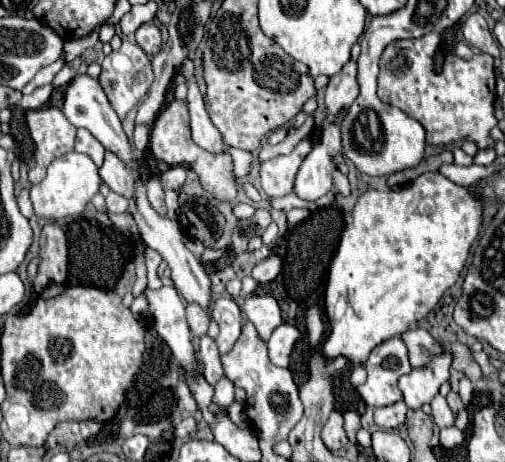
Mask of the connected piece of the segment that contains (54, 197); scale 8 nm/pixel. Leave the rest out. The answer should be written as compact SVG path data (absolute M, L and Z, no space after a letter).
M71 151L63 157L57 157L49 165L47 177L39 185L31 187L31 201L33 201L35 215L45 221L59 221L63 217L77 217L85 211L85 205L99 191L99 185L101 185L99 171L87 155Z

